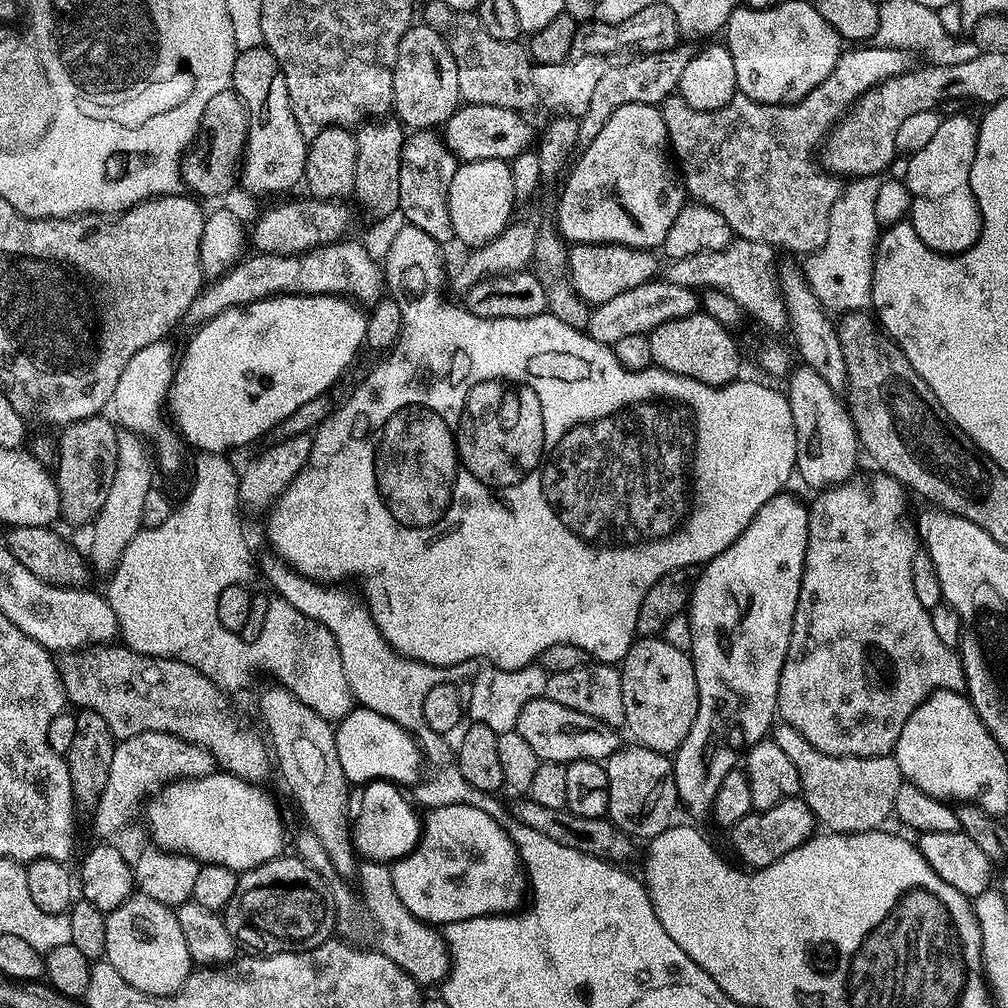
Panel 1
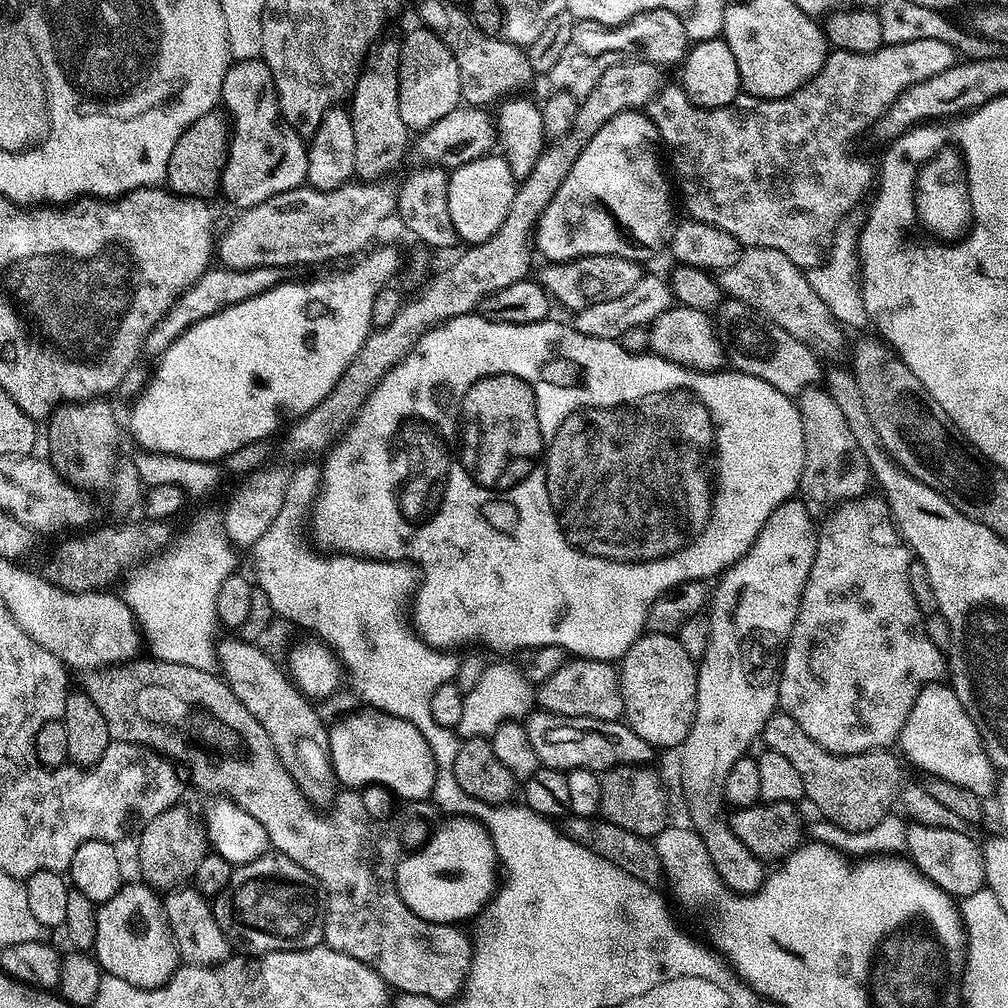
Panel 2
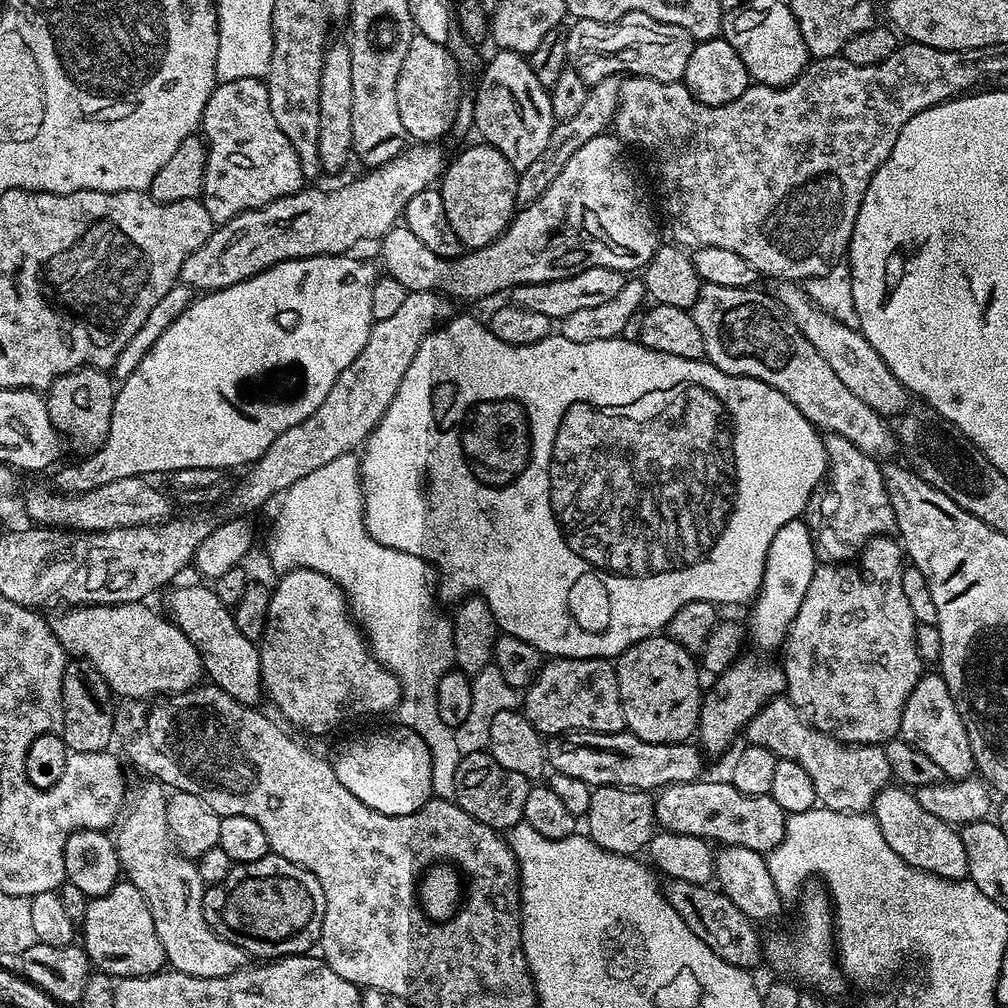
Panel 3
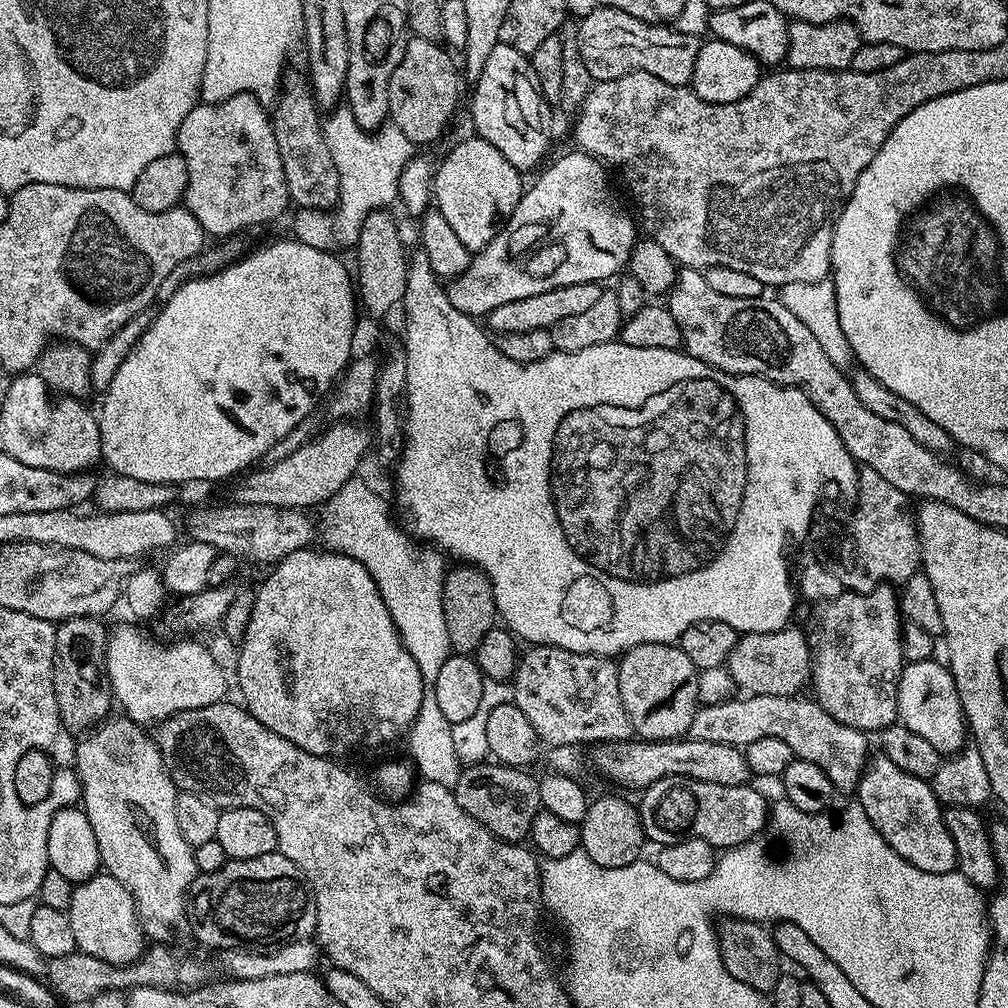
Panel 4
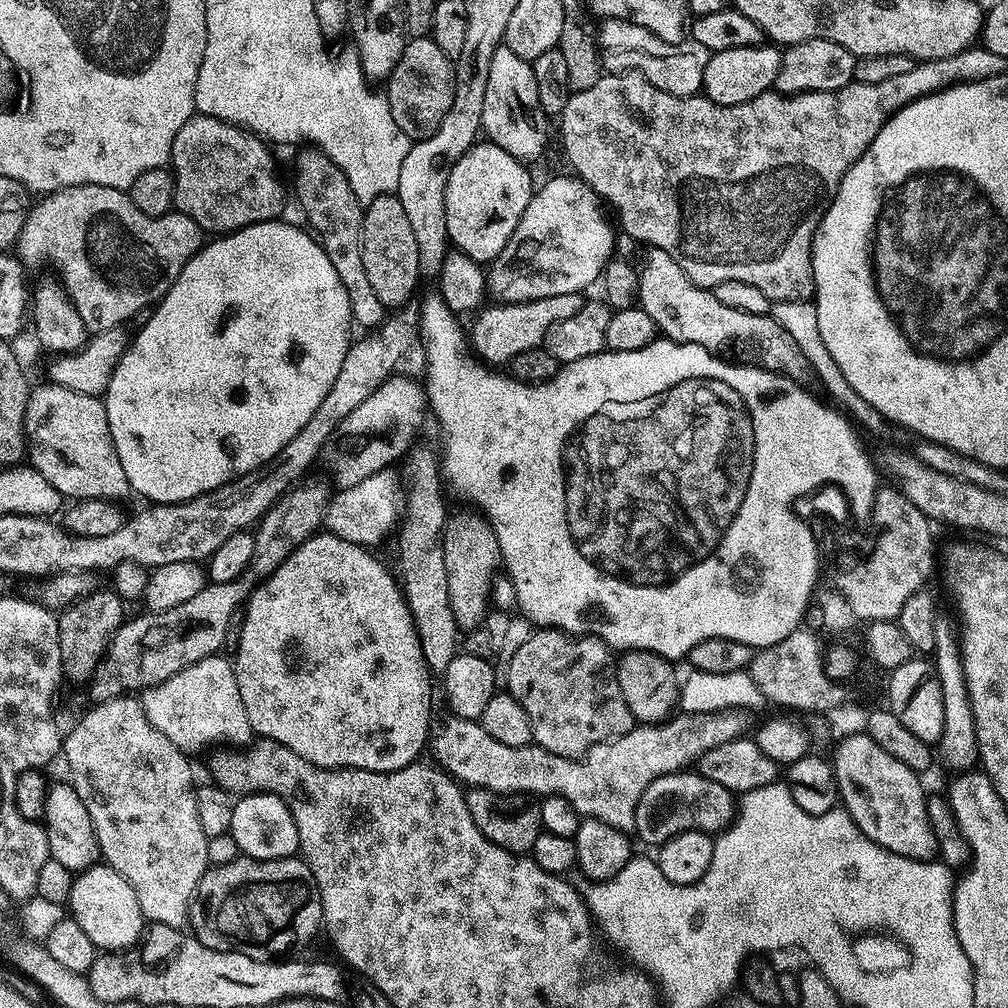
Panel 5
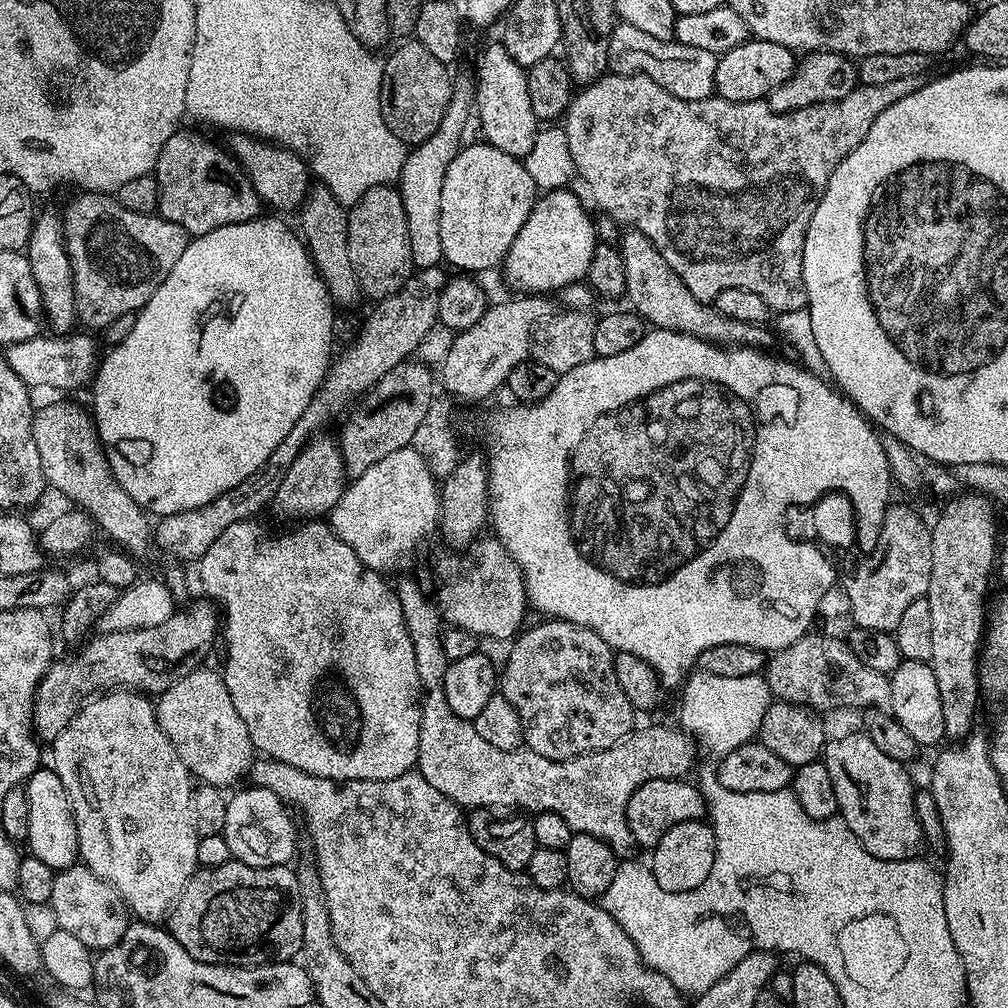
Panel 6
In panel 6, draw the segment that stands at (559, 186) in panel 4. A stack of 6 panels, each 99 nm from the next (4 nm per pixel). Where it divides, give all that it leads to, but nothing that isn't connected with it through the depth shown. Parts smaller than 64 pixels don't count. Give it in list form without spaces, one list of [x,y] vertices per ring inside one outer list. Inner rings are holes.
[[[572,190],[545,192],[537,199],[518,238],[504,256],[504,280],[520,294],[552,294],[579,285],[588,275],[598,245],[596,225]]]

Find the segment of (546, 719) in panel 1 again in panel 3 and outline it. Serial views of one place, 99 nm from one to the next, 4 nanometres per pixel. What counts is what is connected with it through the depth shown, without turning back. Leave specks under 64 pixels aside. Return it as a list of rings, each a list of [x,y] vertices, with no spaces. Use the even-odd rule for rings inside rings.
[[[627,730],[622,732],[564,732],[547,741],[548,763],[570,778],[582,778],[582,782],[597,788],[618,786],[659,790],[670,784],[689,784],[705,775],[701,749],[695,743],[655,744],[642,742],[642,738]]]

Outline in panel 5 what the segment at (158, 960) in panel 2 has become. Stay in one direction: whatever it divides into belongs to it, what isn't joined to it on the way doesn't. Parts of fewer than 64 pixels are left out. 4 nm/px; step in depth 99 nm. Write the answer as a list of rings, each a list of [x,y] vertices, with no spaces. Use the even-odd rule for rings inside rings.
[[[97,862],[84,869],[72,881],[66,905],[71,919],[82,926],[82,934],[94,942],[97,950],[119,952],[131,948],[141,939],[146,921],[131,886],[108,864]]]

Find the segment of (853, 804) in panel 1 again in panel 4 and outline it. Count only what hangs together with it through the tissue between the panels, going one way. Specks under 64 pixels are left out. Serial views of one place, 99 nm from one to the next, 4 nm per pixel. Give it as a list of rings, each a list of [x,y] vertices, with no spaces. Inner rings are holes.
[[[748,694],[744,698],[729,698],[720,704],[697,707],[688,736],[694,740],[722,742],[741,750],[747,748],[750,742],[758,742],[758,738],[778,738],[790,746],[795,759],[814,762],[814,766],[818,766],[822,774],[830,778],[833,789],[852,790],[860,783],[860,775],[870,759],[870,740],[865,733],[830,718],[830,714],[826,714],[826,710],[822,710],[822,706],[812,698],[800,700],[799,695],[770,694]]]

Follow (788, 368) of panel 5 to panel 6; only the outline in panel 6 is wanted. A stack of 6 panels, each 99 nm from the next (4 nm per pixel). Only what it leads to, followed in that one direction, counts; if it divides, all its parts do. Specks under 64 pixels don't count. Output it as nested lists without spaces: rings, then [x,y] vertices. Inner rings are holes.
[[[635,230],[625,231],[618,249],[625,260],[626,300],[632,303],[629,305],[653,329],[665,328],[671,332],[681,332],[717,346],[764,346],[760,344],[767,342],[767,327],[726,318],[711,303],[694,298],[686,282],[682,282],[675,268],[666,262],[663,251],[655,248],[646,234]]]

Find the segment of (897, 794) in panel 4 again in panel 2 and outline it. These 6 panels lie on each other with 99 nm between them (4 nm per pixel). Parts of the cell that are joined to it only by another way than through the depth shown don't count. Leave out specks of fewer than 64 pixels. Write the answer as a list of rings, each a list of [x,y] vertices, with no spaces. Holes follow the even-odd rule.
[[[909,823],[902,836],[902,844],[908,847],[907,859],[930,882],[934,882],[951,898],[963,898],[985,887],[984,863],[980,844],[971,840],[968,832],[942,830],[938,826]]]

